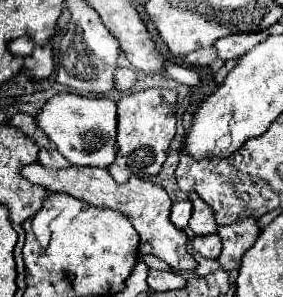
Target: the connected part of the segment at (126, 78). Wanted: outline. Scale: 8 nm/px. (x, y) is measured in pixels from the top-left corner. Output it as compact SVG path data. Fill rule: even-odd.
M117 68L115 70L115 86L117 86L117 90L123 90L123 92L127 92L127 90L131 90L133 86L135 86L135 72L133 70L129 70L129 68Z

